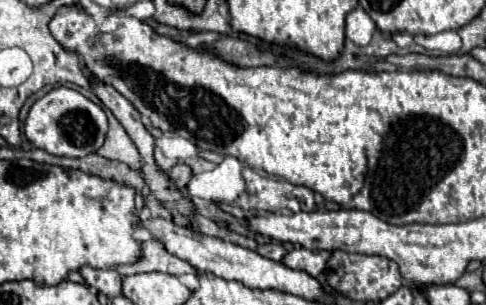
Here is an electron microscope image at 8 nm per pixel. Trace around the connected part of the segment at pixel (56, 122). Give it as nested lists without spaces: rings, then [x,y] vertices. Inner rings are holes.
[[[64,86],[54,88],[52,92],[36,100],[24,122],[24,134],[34,148],[46,150],[54,156],[68,156],[68,158],[82,158],[98,152],[98,148],[104,144],[106,128],[108,120],[104,110],[86,96],[82,96],[80,92]]]

